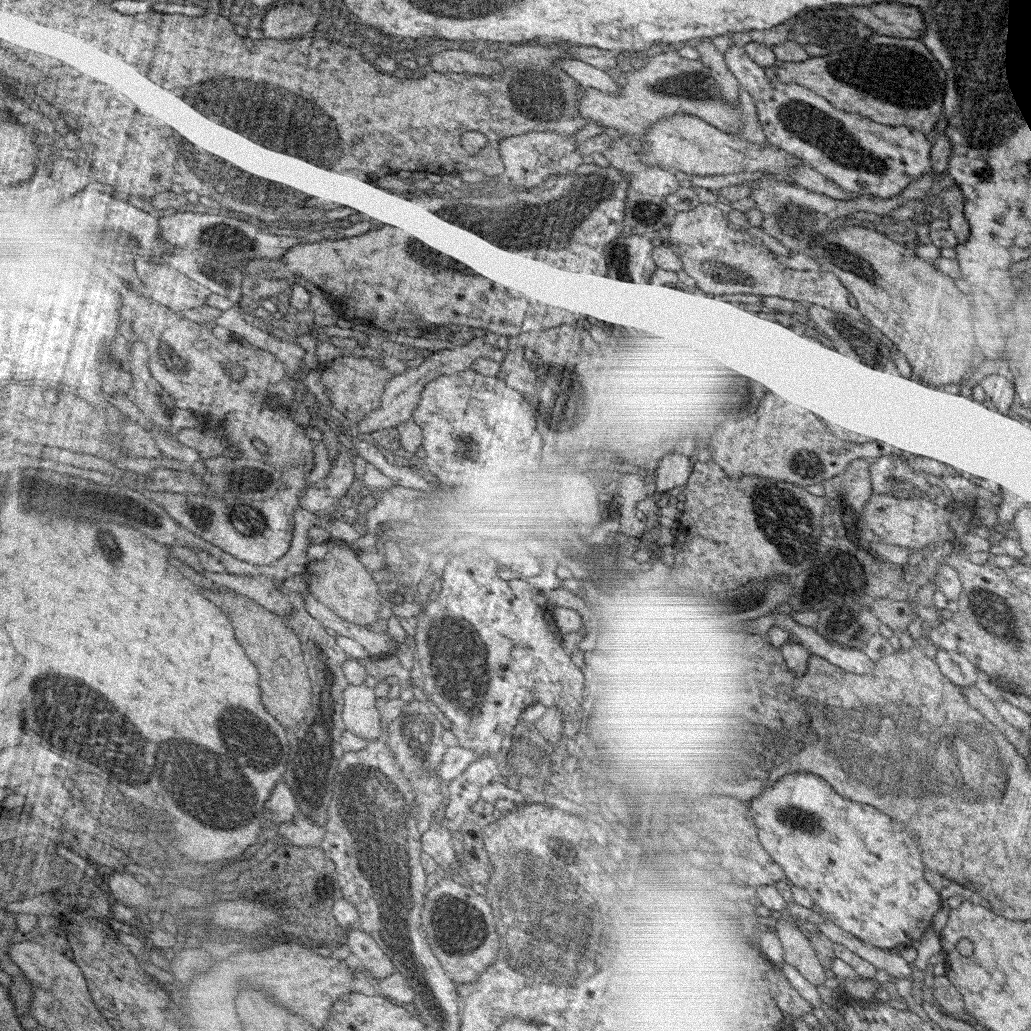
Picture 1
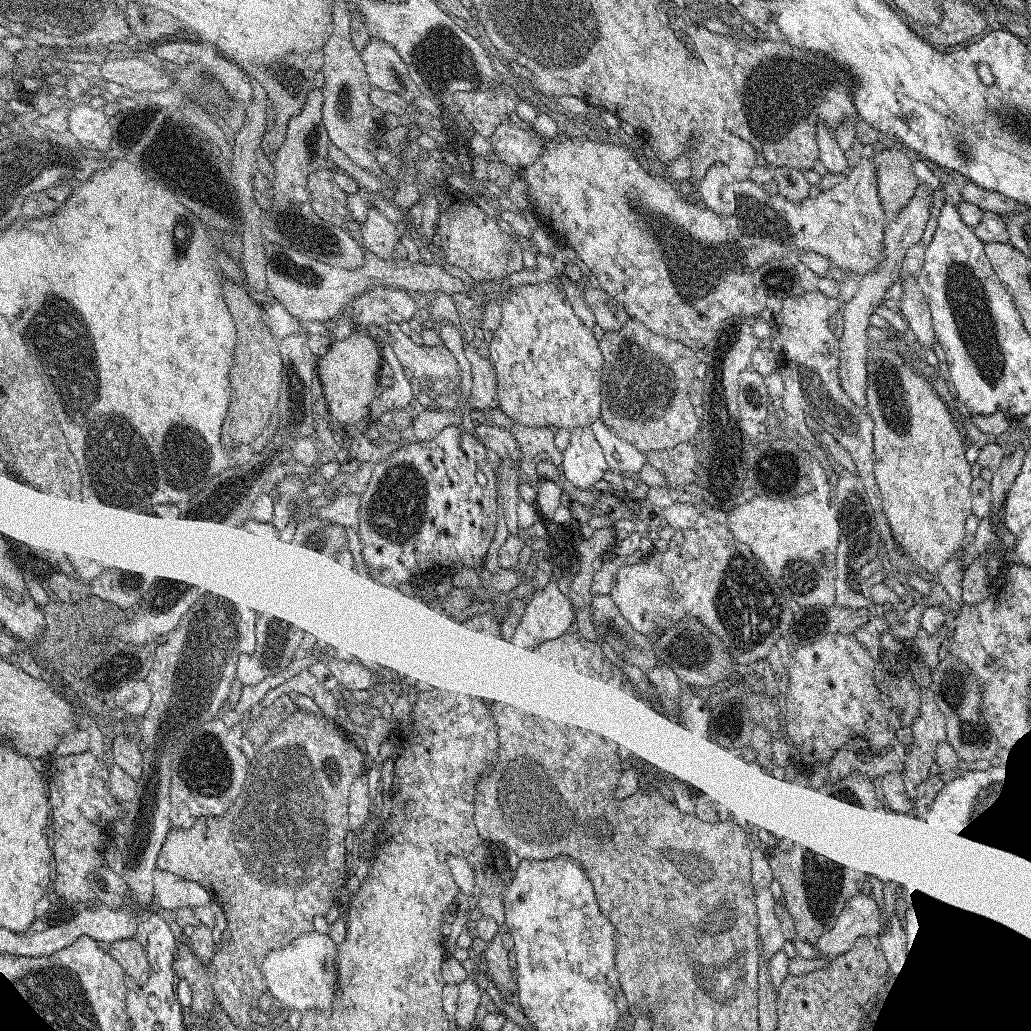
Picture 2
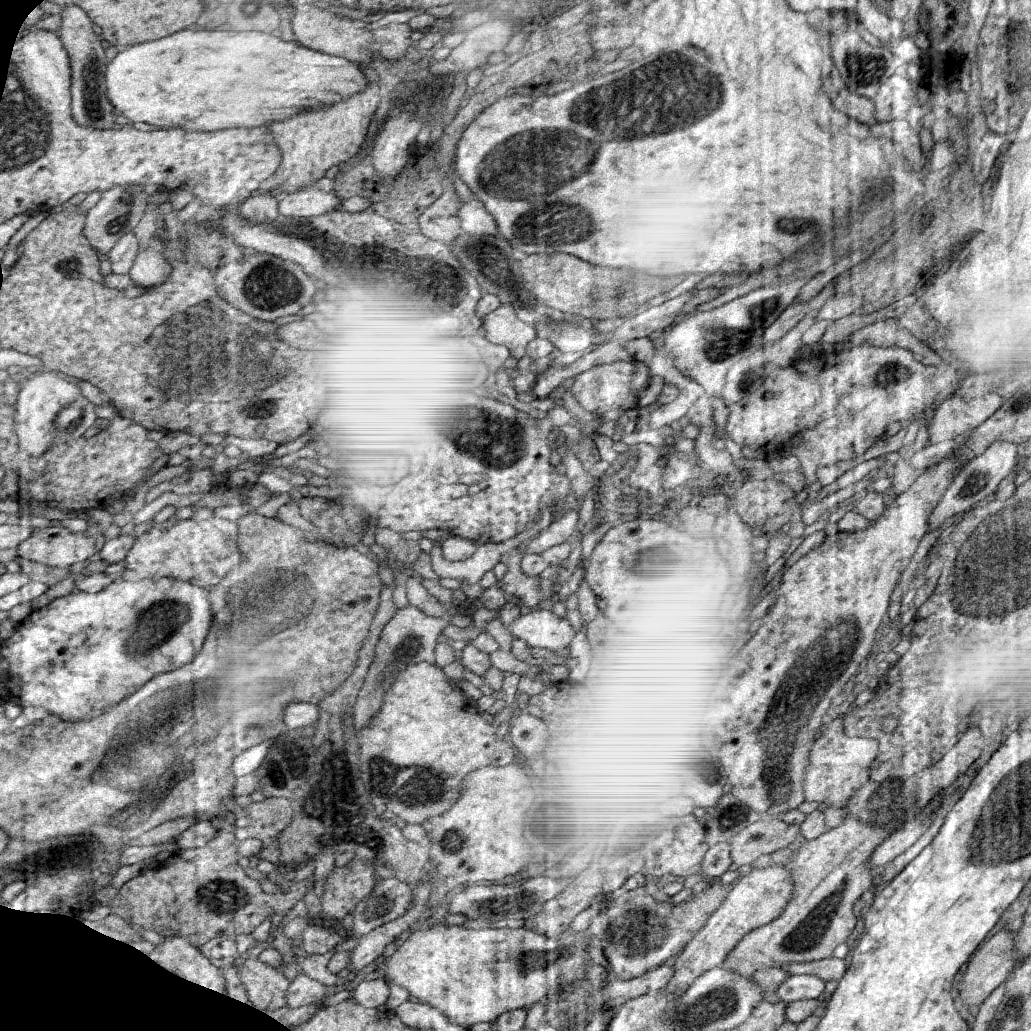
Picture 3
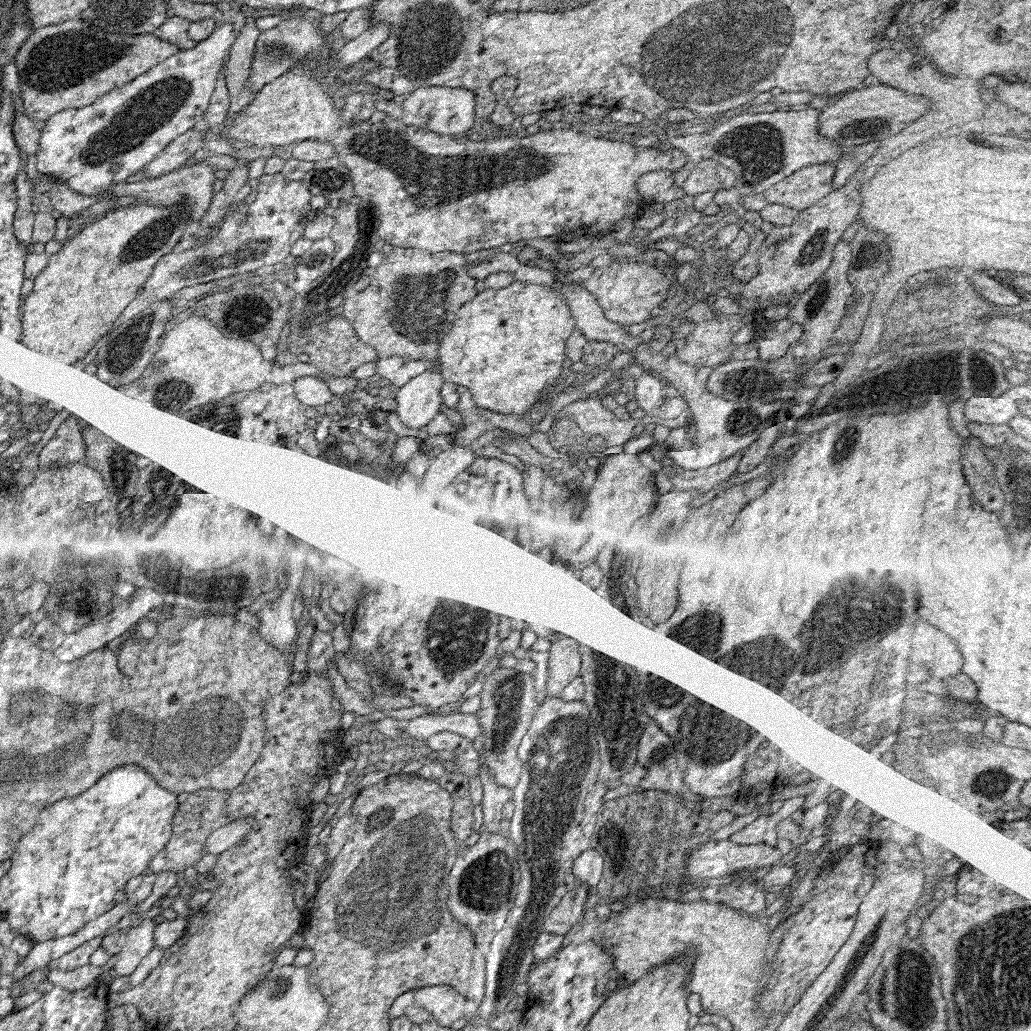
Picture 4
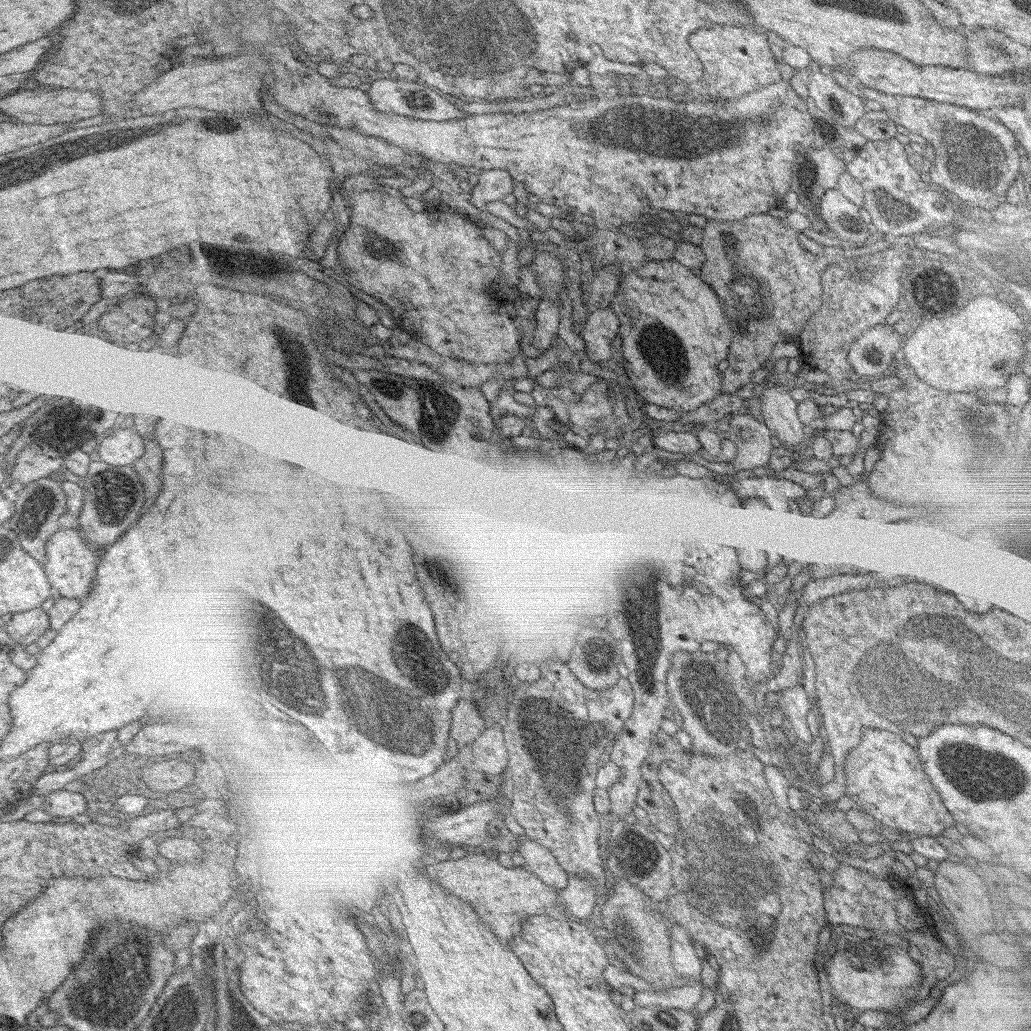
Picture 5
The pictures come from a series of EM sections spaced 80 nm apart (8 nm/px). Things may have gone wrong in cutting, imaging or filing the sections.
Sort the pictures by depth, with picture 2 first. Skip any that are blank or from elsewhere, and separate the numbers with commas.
2, 4, 1, 3, 5

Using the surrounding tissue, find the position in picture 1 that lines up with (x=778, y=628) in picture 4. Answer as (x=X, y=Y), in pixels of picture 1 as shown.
(x=160, y=732)

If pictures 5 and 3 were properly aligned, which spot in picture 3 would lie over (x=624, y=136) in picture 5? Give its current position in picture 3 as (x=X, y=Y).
(x=829, y=636)

